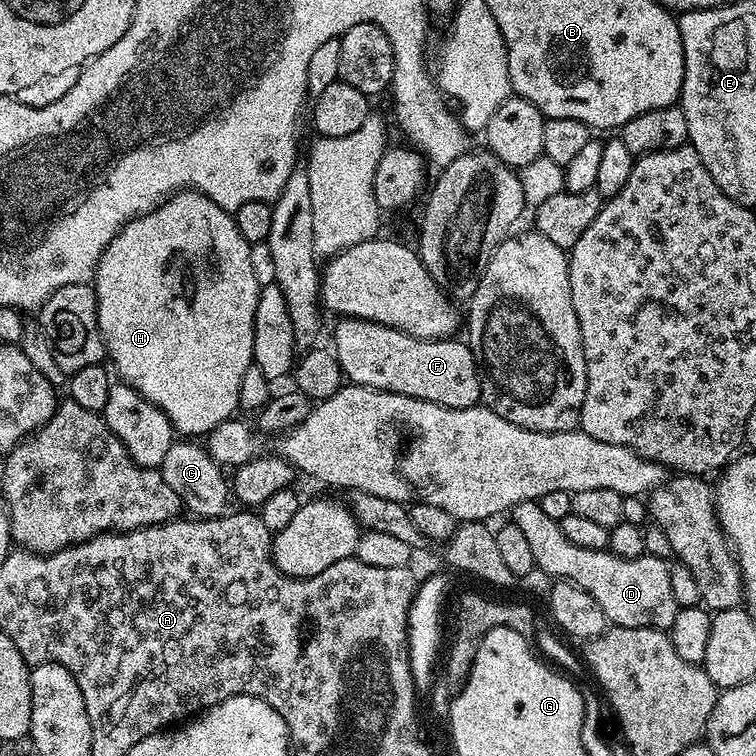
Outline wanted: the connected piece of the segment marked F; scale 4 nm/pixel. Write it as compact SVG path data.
M353 316L335 321L330 347L335 352L340 369L351 383L361 384L364 388L377 388L379 392L406 394L410 398L422 398L447 408L475 408L480 399L480 370L467 343L460 338L447 340L423 340L414 338L397 328L382 326L378 322L359 320Z

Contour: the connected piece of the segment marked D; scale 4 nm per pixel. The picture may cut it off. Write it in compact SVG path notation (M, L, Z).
M535 500L515 504L510 516L527 539L534 553L536 568L551 578L569 580L574 586L586 590L586 594L602 606L602 614L606 614L609 625L617 628L671 629L678 609L670 590L670 574L665 561L651 554L618 558L607 550L582 550L582 546L574 546L574 542L566 538L559 520L546 518L542 506Z

